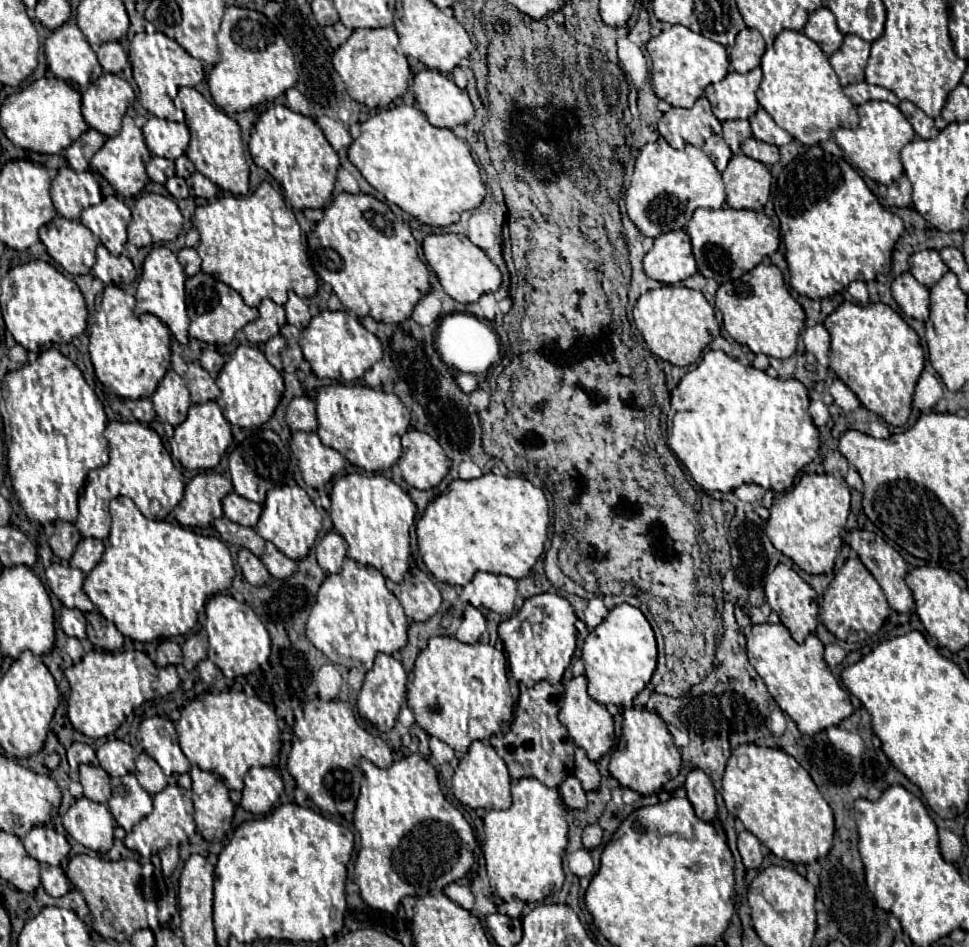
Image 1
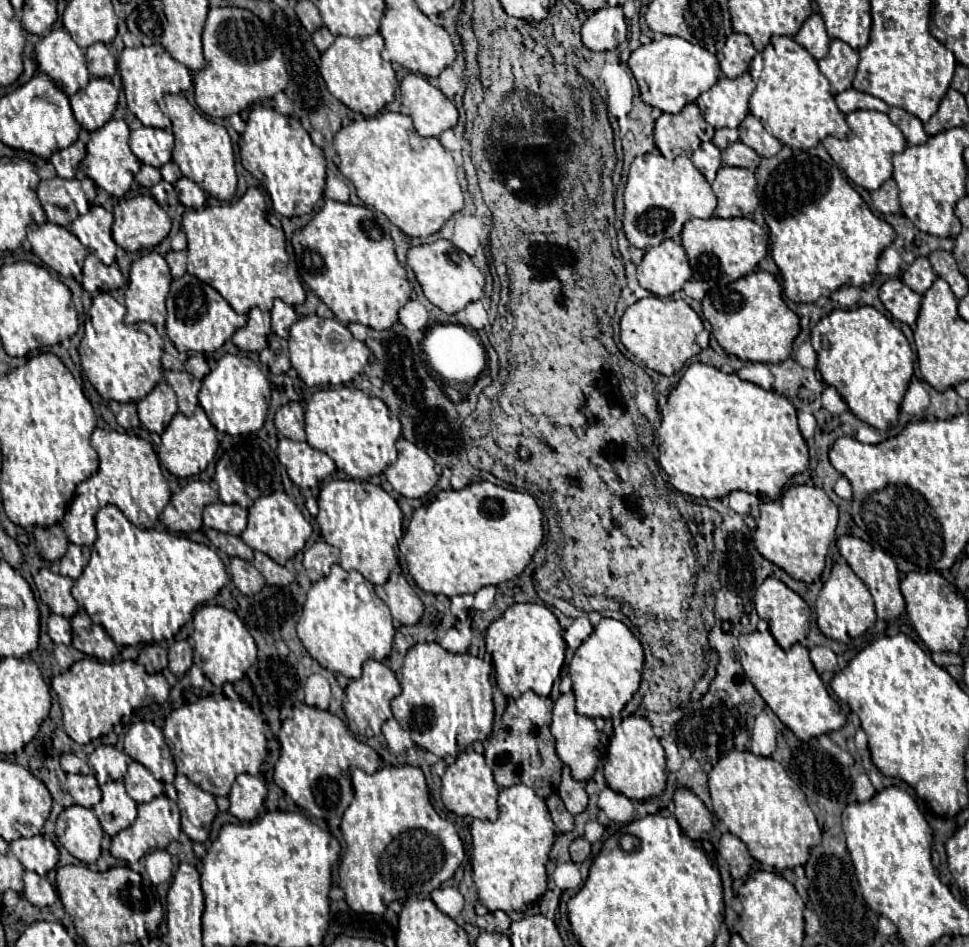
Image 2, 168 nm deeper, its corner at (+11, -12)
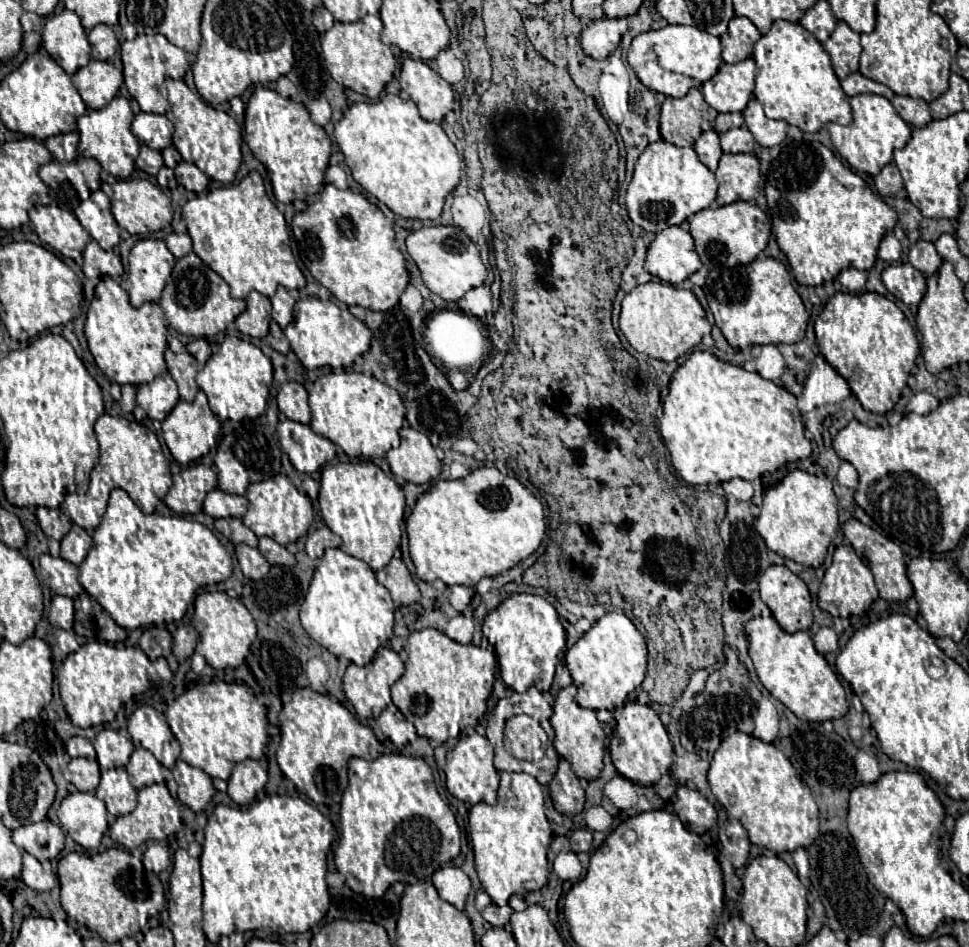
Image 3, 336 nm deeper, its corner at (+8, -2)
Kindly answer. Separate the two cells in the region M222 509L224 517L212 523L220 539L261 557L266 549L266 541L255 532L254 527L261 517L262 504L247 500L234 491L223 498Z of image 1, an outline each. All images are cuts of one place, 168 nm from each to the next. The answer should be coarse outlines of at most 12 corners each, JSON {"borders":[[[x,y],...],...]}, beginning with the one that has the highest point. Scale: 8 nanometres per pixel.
{"borders":[[[235,491],[222,500],[224,517],[254,528],[262,504]],[[226,517],[212,523],[226,544],[263,555],[266,541],[254,528]]]}

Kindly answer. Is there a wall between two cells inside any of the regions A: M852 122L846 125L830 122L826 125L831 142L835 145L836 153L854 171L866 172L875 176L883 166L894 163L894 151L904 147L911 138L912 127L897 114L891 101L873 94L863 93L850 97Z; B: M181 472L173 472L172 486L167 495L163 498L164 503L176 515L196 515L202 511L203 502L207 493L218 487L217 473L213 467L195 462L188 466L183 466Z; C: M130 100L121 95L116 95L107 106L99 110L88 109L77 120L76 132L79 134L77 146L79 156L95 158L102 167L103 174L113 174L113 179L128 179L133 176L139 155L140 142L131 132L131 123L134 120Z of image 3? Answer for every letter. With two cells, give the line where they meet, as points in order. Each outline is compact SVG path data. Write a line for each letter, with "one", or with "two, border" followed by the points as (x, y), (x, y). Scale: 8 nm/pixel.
A: one
B: one
C: one

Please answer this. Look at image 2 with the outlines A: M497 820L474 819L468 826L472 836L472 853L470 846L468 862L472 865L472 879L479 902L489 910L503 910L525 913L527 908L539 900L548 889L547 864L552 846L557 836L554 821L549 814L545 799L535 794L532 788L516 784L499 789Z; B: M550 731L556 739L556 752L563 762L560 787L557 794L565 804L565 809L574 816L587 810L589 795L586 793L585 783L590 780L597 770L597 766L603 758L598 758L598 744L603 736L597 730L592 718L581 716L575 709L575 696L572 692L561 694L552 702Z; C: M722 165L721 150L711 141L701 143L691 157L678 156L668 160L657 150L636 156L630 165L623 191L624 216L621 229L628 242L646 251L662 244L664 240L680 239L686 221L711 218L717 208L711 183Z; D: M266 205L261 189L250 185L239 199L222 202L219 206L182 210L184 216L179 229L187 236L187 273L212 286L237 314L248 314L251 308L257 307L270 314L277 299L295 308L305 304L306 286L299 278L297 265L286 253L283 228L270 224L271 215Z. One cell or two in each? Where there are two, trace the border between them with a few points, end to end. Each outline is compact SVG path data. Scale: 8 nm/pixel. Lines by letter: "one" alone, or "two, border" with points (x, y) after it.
A: one
B: two, border (563, 765), (566, 764), (570, 768), (570, 773), (576, 779), (585, 782)
C: two, border (691, 157), (693, 165), (710, 183)
D: one

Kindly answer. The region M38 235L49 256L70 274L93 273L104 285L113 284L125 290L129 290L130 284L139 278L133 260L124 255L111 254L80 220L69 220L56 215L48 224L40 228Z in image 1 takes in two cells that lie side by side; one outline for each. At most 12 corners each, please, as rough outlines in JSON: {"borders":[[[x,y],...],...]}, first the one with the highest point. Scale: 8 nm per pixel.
{"borders":[[[56,215],[38,233],[68,273],[92,273],[100,241]],[[98,244],[92,273],[104,285],[129,290],[135,262]]]}

